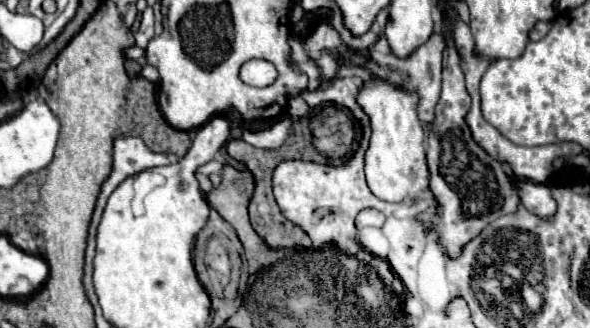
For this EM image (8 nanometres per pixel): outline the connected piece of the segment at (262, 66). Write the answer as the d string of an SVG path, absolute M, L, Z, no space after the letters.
M247 61L241 65L239 69L239 77L241 81L245 81L247 85L257 85L257 87L265 87L271 85L277 77L275 67L269 61Z

